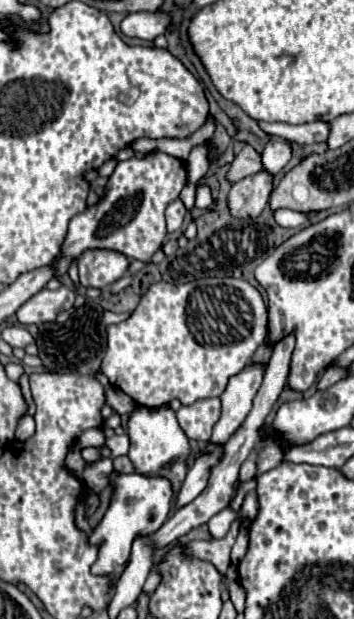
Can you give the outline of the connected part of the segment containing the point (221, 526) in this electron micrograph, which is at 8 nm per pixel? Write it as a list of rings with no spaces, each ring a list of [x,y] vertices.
[[[223,509],[221,513],[217,513],[213,519],[209,519],[207,527],[209,527],[209,533],[211,533],[211,539],[223,539],[229,531],[229,525],[231,521],[237,517],[235,511],[231,509]]]

